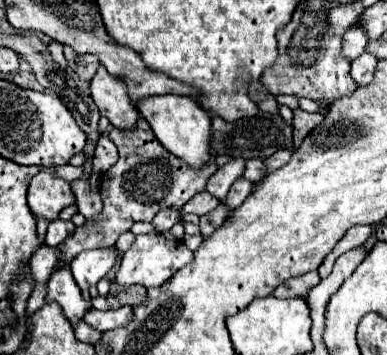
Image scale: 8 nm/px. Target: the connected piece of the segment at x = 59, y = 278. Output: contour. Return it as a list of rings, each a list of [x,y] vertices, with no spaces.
[[[63,265],[59,269],[53,269],[49,281],[47,281],[47,301],[55,301],[61,305],[63,315],[75,325],[79,319],[83,319],[85,311],[91,307],[87,301],[83,301],[81,291],[71,277],[69,265]]]

